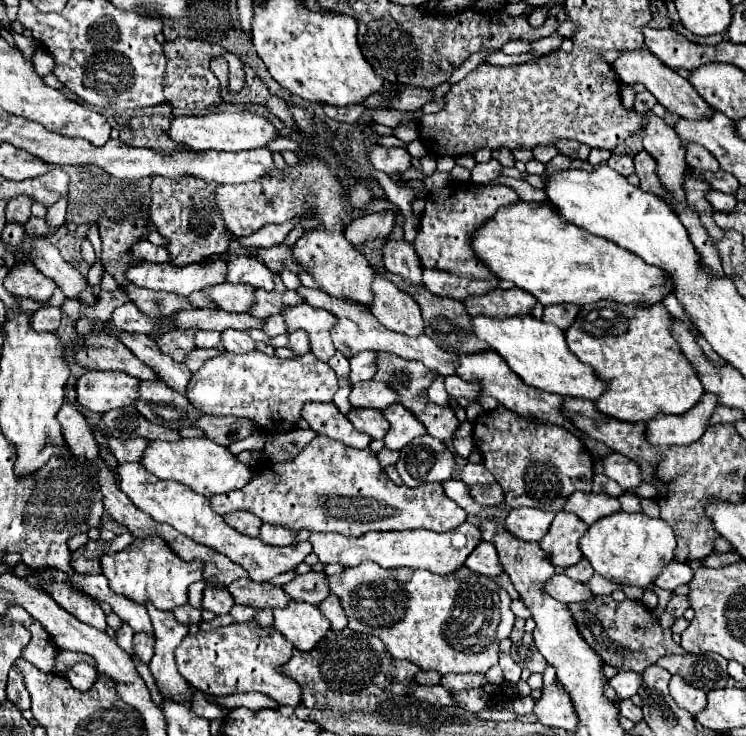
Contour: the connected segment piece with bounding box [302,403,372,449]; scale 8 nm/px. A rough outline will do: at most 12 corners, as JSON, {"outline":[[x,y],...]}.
{"outline":[[306,403],[302,417],[318,435],[354,449],[372,437],[354,429],[334,403]]}

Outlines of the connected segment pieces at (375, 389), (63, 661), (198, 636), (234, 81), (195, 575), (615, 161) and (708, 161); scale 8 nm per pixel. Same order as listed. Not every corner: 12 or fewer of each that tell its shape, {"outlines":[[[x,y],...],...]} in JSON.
{"outlines":[[[382,381],[352,387],[352,407],[384,409],[400,403],[396,391]],[[60,651],[56,659],[56,675],[64,675],[78,661],[94,663],[84,653]],[[256,619],[188,633],[180,675],[206,695],[300,705],[292,643]],[[222,51],[228,61],[228,89],[238,93],[244,87],[242,61]],[[158,535],[104,555],[116,593],[160,611],[188,603],[204,563]],[[612,155],[608,167],[628,177],[634,173],[630,155]],[[686,143],[688,167],[718,171],[720,165],[704,147]]]}

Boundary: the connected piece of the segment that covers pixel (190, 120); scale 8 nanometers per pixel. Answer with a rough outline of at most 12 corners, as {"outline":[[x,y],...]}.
{"outline":[[254,113],[174,117],[194,151],[260,149],[276,127]]}

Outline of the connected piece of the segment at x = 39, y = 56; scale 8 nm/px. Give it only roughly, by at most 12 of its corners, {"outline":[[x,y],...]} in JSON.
{"outline":[[36,51],[32,65],[36,73],[52,73],[54,59],[48,51]]}

